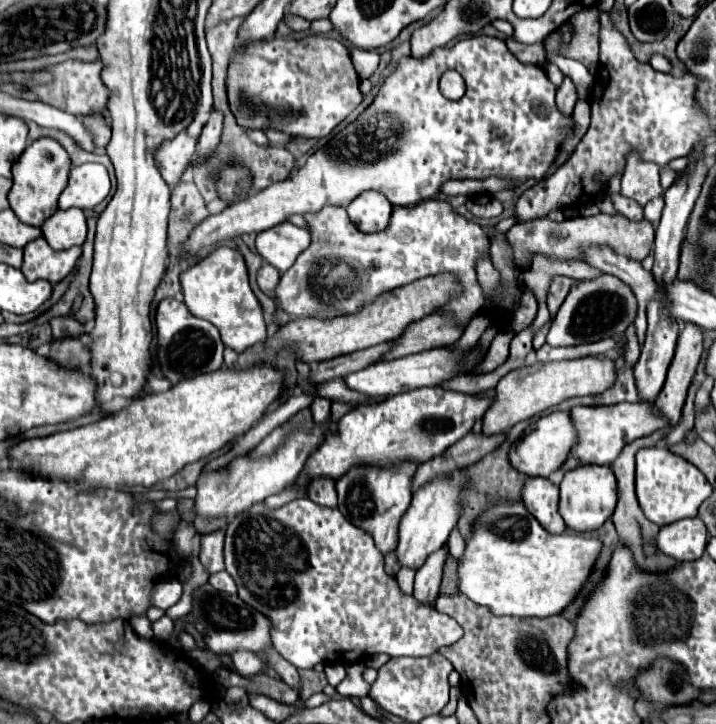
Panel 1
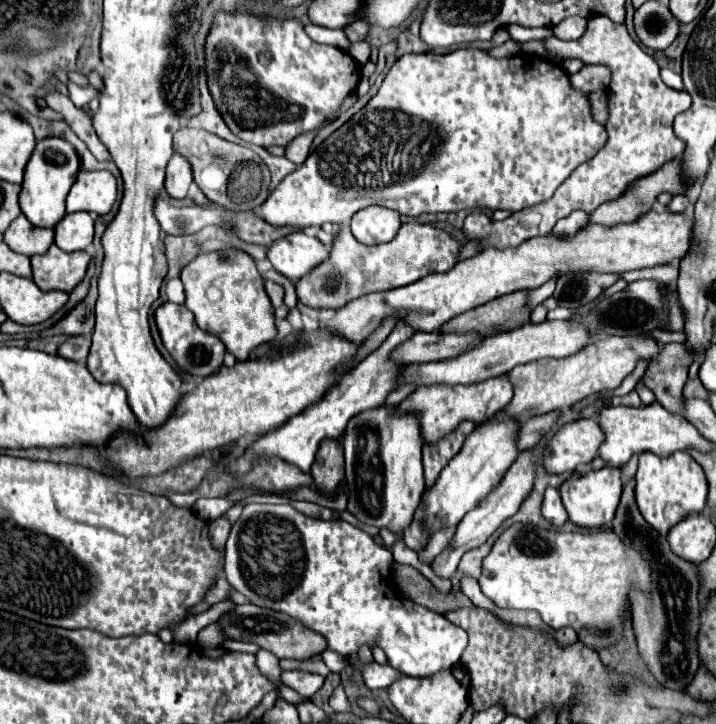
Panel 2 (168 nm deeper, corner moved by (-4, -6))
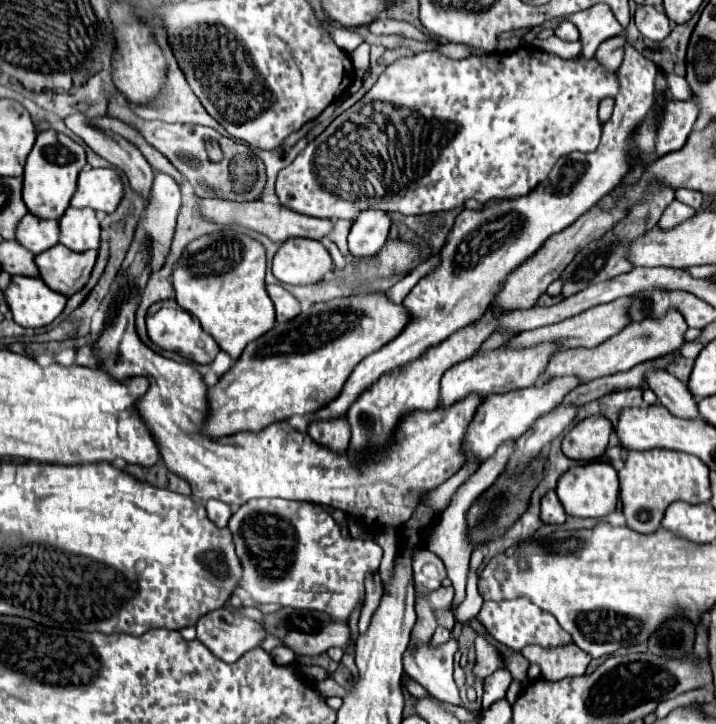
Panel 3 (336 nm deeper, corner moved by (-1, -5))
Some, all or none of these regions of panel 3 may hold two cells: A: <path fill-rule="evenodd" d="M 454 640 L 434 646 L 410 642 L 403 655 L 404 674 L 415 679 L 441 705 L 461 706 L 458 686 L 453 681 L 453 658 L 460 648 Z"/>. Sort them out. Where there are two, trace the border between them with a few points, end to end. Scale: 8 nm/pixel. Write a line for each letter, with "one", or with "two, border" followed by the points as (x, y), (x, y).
A: one

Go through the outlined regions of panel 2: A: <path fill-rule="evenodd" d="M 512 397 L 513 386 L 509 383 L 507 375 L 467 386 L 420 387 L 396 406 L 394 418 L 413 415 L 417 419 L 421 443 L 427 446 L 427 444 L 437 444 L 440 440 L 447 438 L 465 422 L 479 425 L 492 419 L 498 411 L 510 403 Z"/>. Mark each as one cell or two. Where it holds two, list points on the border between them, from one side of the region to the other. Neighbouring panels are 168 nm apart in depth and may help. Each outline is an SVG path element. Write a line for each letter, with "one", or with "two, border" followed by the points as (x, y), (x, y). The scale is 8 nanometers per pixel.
A: one

